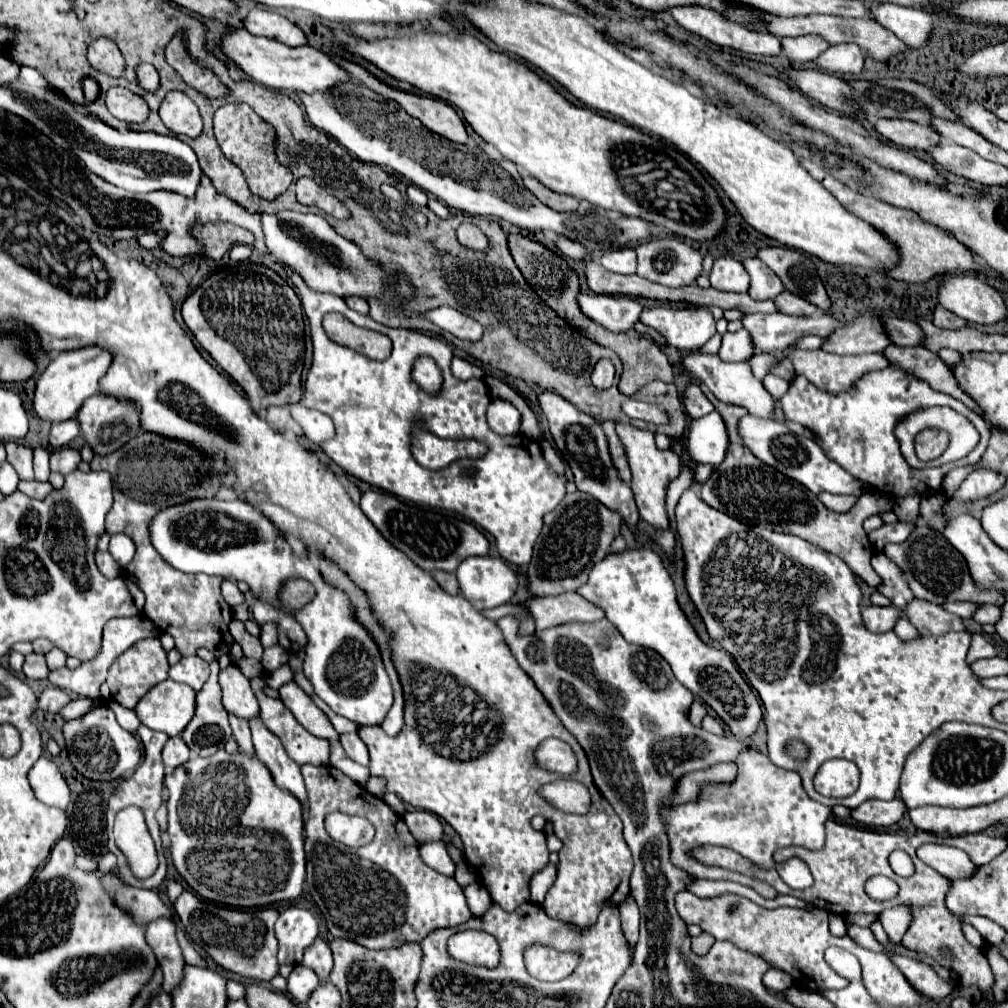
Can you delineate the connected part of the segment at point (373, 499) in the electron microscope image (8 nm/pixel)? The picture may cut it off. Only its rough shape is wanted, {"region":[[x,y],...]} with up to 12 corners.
{"region":[[368,490],[362,512],[414,564],[454,572],[488,540],[452,514]]}

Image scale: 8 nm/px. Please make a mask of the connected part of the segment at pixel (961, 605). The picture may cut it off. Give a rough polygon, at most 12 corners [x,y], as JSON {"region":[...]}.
{"region":[[972,602],[942,604],[952,614],[964,620],[972,618],[978,604]]}

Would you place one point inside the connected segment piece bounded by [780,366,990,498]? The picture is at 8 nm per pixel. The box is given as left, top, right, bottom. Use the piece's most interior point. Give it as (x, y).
(856, 430)

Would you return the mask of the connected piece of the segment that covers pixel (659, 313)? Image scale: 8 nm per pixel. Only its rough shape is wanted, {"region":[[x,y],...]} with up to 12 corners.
{"region":[[652,306],[640,322],[670,346],[698,350],[716,334],[706,306]]}

